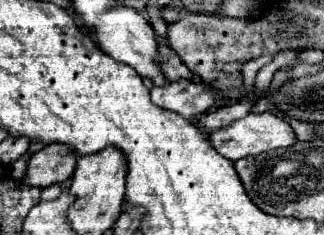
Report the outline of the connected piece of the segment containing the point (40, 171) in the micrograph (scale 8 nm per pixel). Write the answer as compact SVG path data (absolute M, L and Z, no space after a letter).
M46 145L30 157L24 183L42 189L64 183L72 177L78 157L80 155L68 145Z

